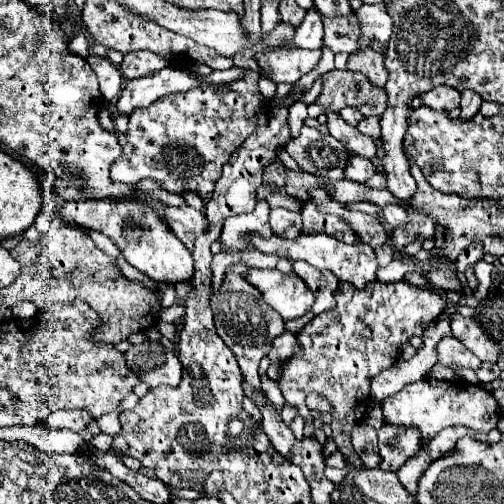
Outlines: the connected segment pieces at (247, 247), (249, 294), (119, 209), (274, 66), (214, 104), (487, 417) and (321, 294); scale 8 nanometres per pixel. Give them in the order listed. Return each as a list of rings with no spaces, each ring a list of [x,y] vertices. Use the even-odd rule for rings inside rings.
[[[258,202],[250,214],[238,214],[224,222],[224,230],[220,242],[226,250],[232,252],[250,252],[254,246],[248,242],[248,236],[264,236],[270,238],[272,230],[268,226],[268,204]]]
[[[244,262],[232,264],[220,286],[220,292],[210,298],[210,308],[214,312],[216,332],[226,342],[226,346],[232,348],[244,380],[254,392],[260,392],[262,386],[260,386],[258,366],[260,366],[260,360],[268,354],[272,340],[284,332],[284,320],[280,318],[280,314],[276,314],[272,306],[266,304],[266,300],[262,298],[262,292],[242,276],[246,272],[248,272],[248,266]]]
[[[106,198],[104,202],[64,202],[60,216],[62,220],[84,230],[96,230],[108,236],[130,266],[138,268],[158,284],[178,284],[190,280],[194,274],[192,254],[188,248],[172,234],[162,216],[144,200],[112,202]]]
[[[276,50],[258,56],[260,68],[268,72],[272,82],[298,82],[304,74],[308,74],[320,62],[322,50]]]
[[[246,72],[244,80],[232,82],[232,90],[224,98],[216,98],[216,92],[212,90],[212,86],[202,86],[200,90],[188,90],[184,94],[170,94],[170,96],[158,98],[152,106],[134,110],[130,114],[128,132],[122,134],[114,130],[122,146],[122,154],[112,166],[112,178],[126,184],[138,184],[140,180],[150,178],[158,182],[164,190],[178,196],[182,196],[188,190],[196,192],[202,198],[202,202],[208,204],[212,200],[214,182],[222,174],[222,166],[242,146],[242,142],[256,130],[256,126],[268,120],[268,110],[260,100],[258,78],[260,76],[256,72]]]
[[[422,378],[418,382],[406,384],[400,392],[388,396],[382,402],[382,412],[386,422],[390,424],[404,424],[404,426],[418,426],[422,432],[422,438],[436,436],[446,426],[468,426],[478,432],[488,432],[496,428],[496,422],[500,418],[500,408],[494,400],[494,396],[476,384],[466,384],[460,380],[446,382],[446,380],[432,380]]]
[[[294,262],[294,272],[306,282],[306,286],[316,294],[314,302],[314,314],[320,314],[324,310],[330,310],[336,306],[334,292],[338,288],[338,278],[334,274],[320,274],[314,266],[306,266],[306,262]]]

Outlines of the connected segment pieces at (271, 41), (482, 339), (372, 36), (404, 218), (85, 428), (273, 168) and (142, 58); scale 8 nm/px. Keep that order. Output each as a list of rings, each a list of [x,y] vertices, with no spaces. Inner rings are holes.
[[[282,22],[272,30],[272,34],[266,34],[264,36],[264,42],[268,44],[268,46],[272,46],[272,48],[280,48],[282,46],[282,42],[284,42],[284,38],[290,38],[294,34],[294,30],[290,28],[290,26],[284,26]]]
[[[460,314],[452,316],[452,336],[464,342],[472,352],[478,354],[484,362],[496,362],[498,360],[498,348],[496,344],[482,332],[482,328],[474,322],[474,318],[464,318]]]
[[[362,4],[360,10],[356,10],[358,24],[360,24],[360,40],[358,50],[370,48],[374,42],[384,46],[390,40],[392,34],[392,18],[384,10],[384,4]]]
[[[382,206],[382,220],[388,224],[388,228],[394,226],[404,226],[404,222],[408,222],[408,214],[404,208],[400,206]]]
[[[84,408],[56,410],[44,422],[40,422],[40,426],[48,428],[48,430],[70,430],[70,432],[76,432],[86,442],[90,442],[94,436],[100,434],[100,428],[98,428],[94,416],[88,410],[84,410]]]
[[[270,160],[268,166],[264,166],[264,182],[282,188],[284,186],[284,174],[286,166],[280,160]]]
[[[128,52],[120,64],[120,70],[126,78],[140,78],[146,74],[154,74],[158,70],[162,70],[164,66],[168,66],[168,62],[164,58],[160,58],[158,54],[152,52]]]

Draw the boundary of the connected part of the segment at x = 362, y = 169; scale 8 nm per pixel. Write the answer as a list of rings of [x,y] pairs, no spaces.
[[[354,154],[348,158],[344,174],[352,182],[366,182],[374,174],[374,164],[366,158],[356,158]]]

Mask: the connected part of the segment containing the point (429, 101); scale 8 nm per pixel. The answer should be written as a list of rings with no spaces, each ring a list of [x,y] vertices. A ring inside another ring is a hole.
[[[436,86],[428,94],[420,94],[420,98],[424,100],[424,104],[428,108],[442,110],[442,112],[450,112],[450,110],[458,108],[458,104],[460,104],[460,92],[456,88],[448,88],[448,86]]]

